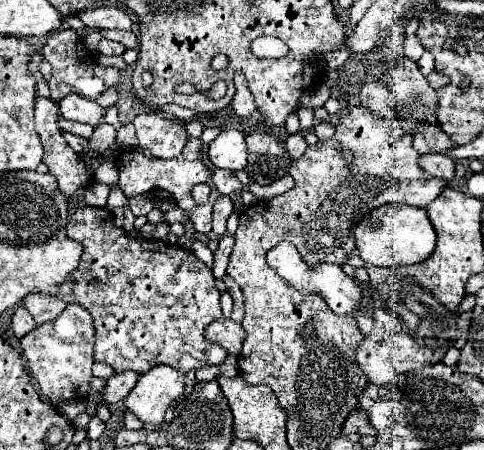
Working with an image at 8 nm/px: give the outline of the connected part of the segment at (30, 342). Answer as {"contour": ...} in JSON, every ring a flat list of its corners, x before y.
{"contour":[[70,303,66,309,50,323,38,325,28,335,20,339,22,351,28,359,28,367,32,371,32,377,36,379,40,393,48,397,52,405,58,405,62,401,72,401,82,393,82,397,90,391,90,379,92,379,92,351,94,351,94,325,90,313,78,305]]}

